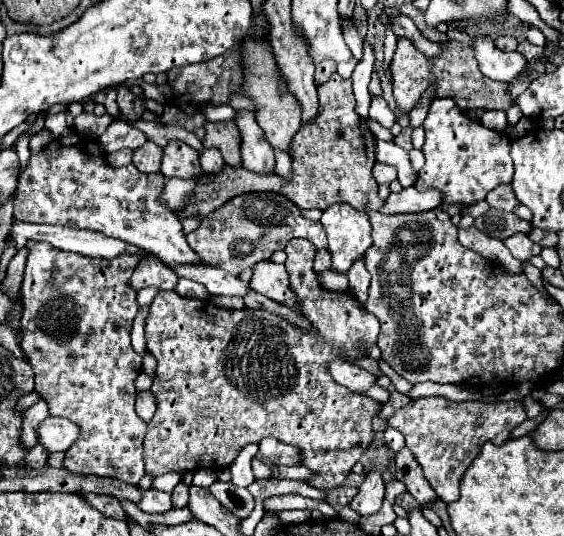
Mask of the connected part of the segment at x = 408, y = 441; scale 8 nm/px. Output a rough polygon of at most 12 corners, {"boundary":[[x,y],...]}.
{"boundary":[[411,399],[405,435],[437,497],[459,499],[487,441],[503,445],[521,401]]}

